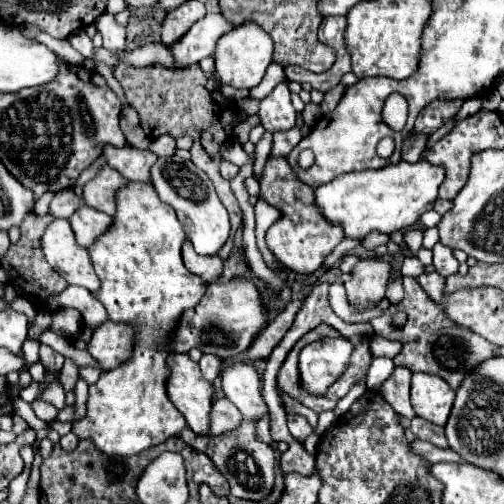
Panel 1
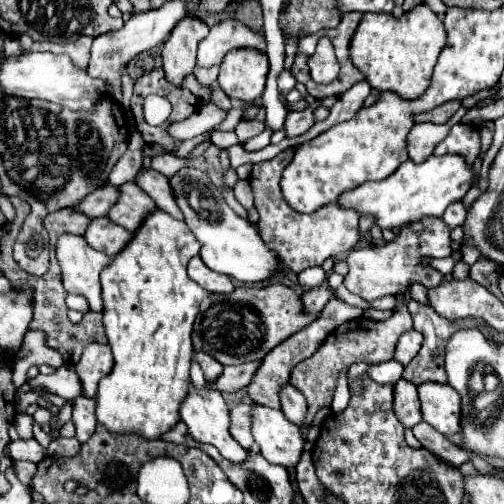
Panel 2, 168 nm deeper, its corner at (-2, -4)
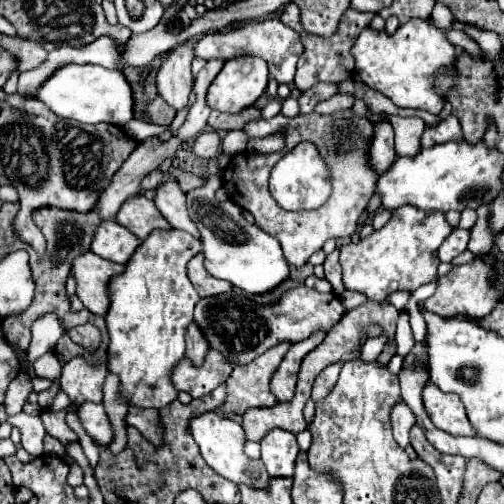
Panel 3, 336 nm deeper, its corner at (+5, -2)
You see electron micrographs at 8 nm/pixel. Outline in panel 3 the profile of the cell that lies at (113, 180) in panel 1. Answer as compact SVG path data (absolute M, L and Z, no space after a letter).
M135 194L129 200L125 200L115 220L141 240L147 238L147 234L155 228L171 228L169 222L157 210L155 202L145 198L143 194Z

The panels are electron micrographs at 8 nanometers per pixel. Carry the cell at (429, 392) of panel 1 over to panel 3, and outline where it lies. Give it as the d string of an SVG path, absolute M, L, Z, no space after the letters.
M427 382L423 388L423 404L425 404L425 410L431 422L439 430L445 430L453 436L473 436L475 434L457 394L441 392L433 382Z

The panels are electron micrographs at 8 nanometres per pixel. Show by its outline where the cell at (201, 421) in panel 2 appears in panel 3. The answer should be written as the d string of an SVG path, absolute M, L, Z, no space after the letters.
M203 412L201 416L193 416L189 418L189 430L193 440L197 442L201 456L205 458L205 462L221 476L225 476L227 480L235 482L235 484L247 484L253 488L265 488L269 482L269 474L265 472L265 466L261 464L261 460L251 460L245 452L243 452L243 428L241 424L229 420L227 416L213 412Z

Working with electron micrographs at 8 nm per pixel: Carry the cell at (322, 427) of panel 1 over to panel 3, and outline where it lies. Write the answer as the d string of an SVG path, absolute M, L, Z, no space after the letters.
M383 335L376 338L367 339L361 349L360 359L365 362L376 360L379 354L383 351L386 342L387 337Z

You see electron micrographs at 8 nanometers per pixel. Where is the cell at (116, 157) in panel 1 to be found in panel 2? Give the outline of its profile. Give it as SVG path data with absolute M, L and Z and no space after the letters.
M142 170L138 176L136 176L136 184L148 192L148 196L156 202L156 206L164 212L168 212L170 216L174 216L176 220L184 220L184 216L180 214L180 208L176 204L176 198L174 198L174 192L172 192L172 186L170 186L170 180L164 178L160 172L156 170Z

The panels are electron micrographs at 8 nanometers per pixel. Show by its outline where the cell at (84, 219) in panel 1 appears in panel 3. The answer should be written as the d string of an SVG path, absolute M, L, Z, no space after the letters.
M105 220L99 224L93 236L91 250L105 260L125 264L139 244L141 240L133 236L127 228L123 228L115 220Z

